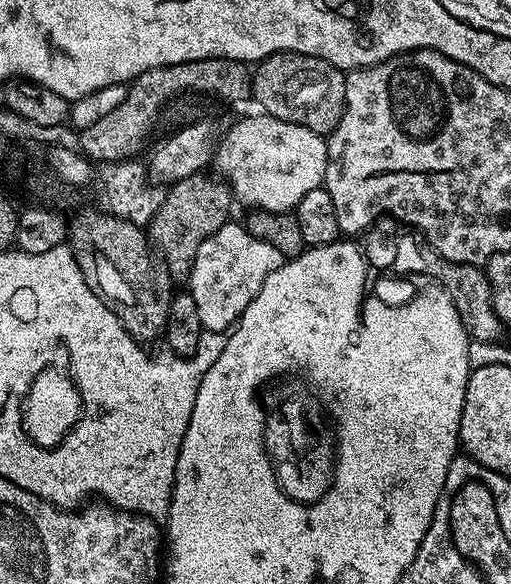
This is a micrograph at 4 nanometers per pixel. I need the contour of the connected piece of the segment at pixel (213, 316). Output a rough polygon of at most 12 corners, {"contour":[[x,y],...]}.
{"contour":[[244,224],[199,243],[187,278],[207,333],[232,330],[281,252]]}

